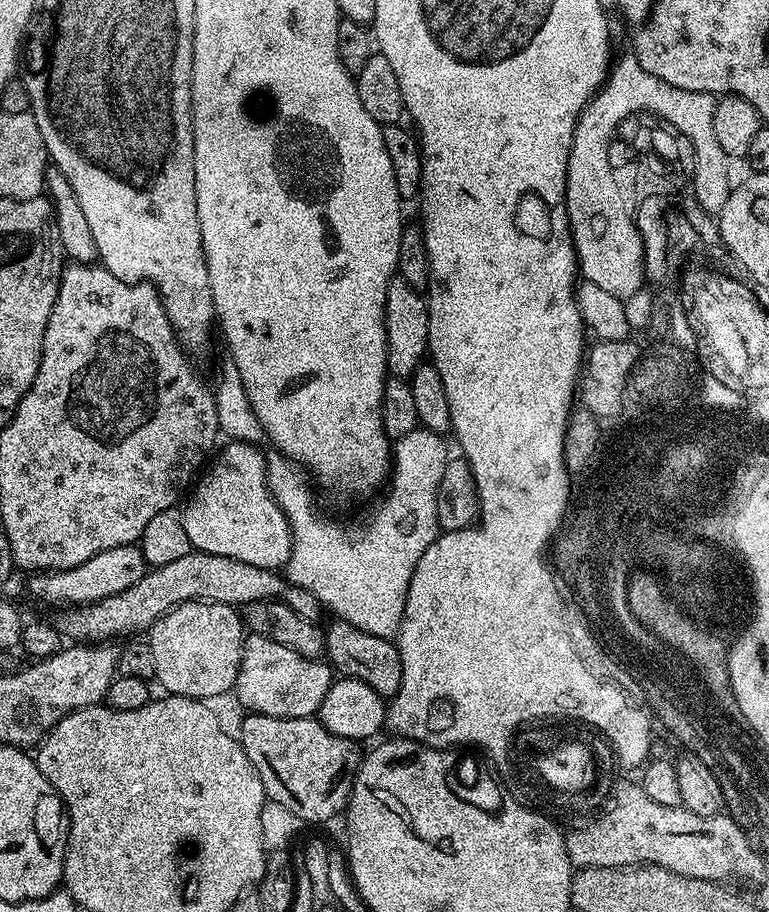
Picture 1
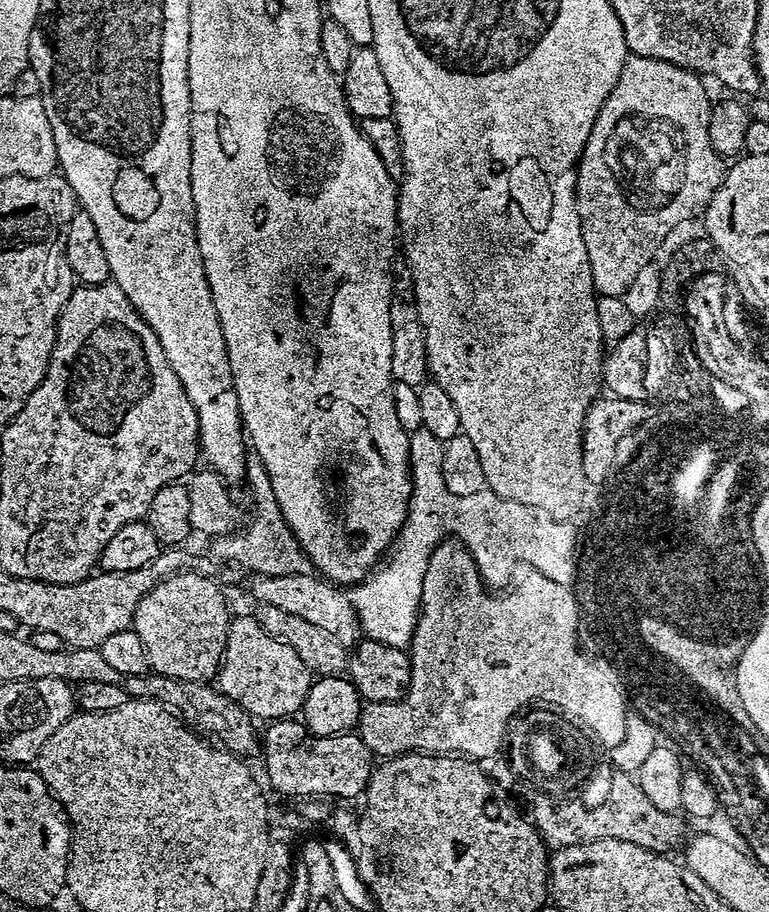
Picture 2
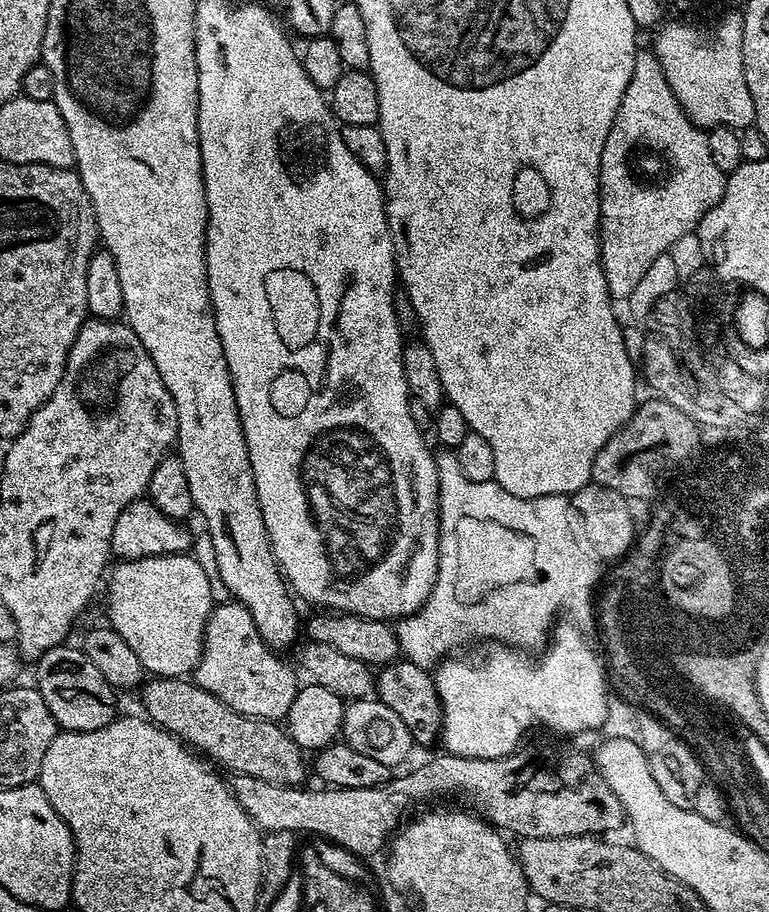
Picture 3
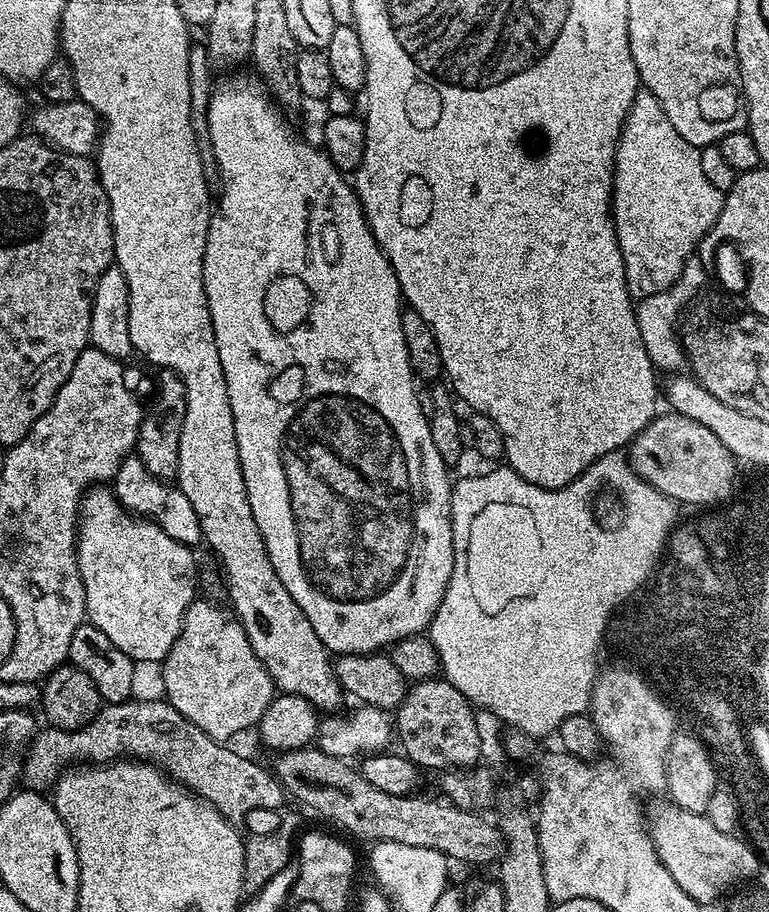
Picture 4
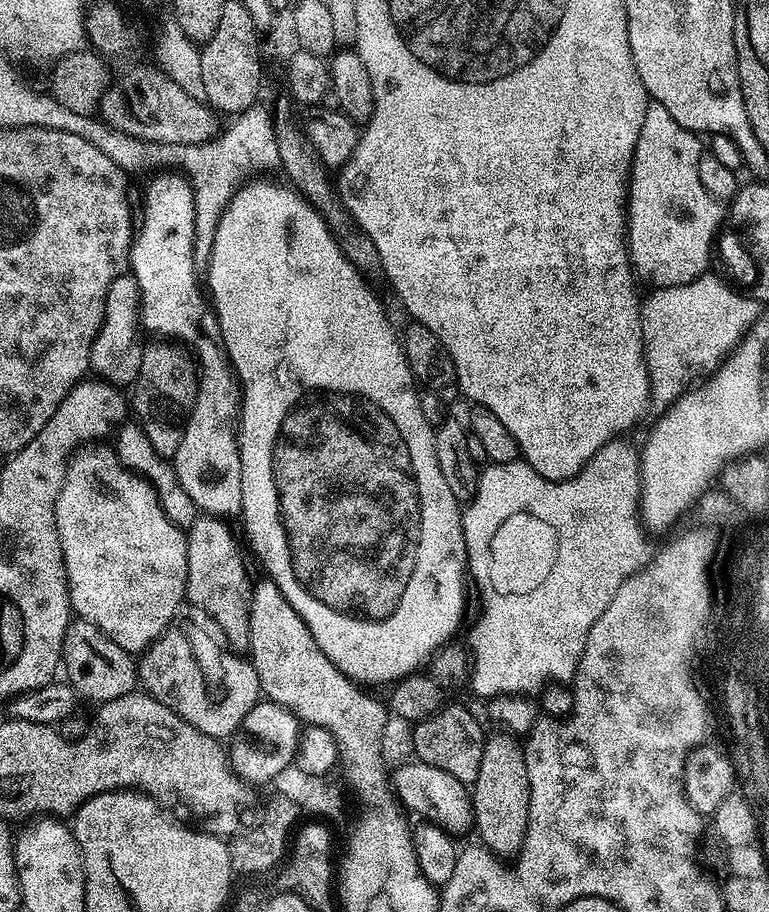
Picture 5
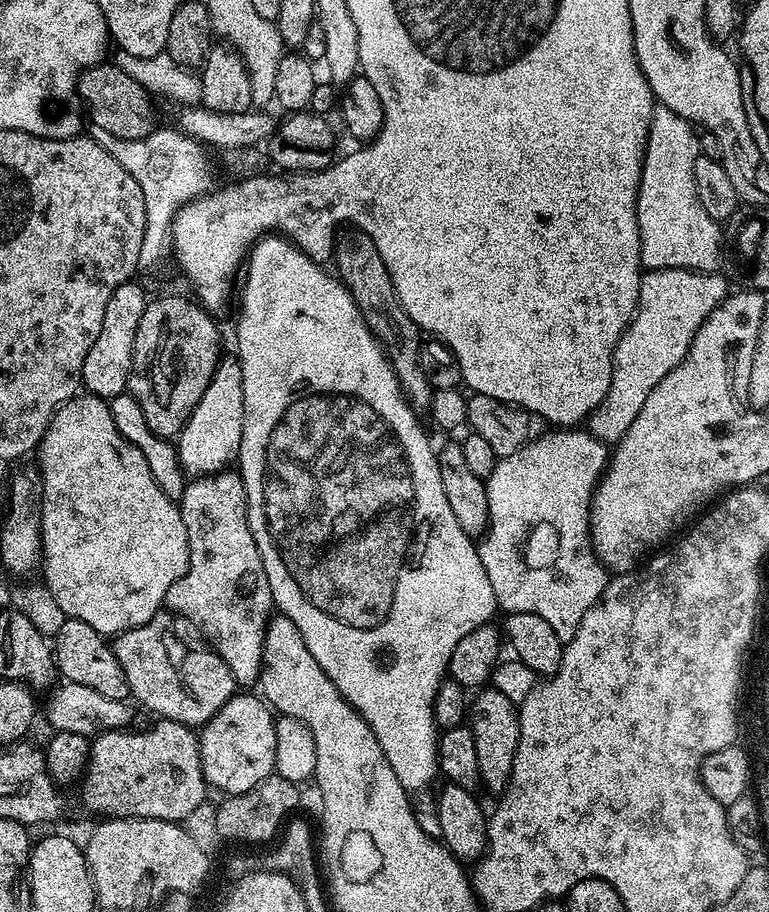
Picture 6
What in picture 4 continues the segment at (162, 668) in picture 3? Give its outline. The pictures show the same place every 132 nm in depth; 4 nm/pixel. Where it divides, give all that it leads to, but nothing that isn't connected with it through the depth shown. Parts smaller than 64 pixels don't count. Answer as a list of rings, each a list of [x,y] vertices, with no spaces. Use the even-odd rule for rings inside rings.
[[[111,487],[89,488],[80,503],[76,533],[87,623],[102,630],[134,662],[163,662],[178,638],[186,610],[198,596],[192,552],[189,545],[179,544],[154,522],[125,511]]]

